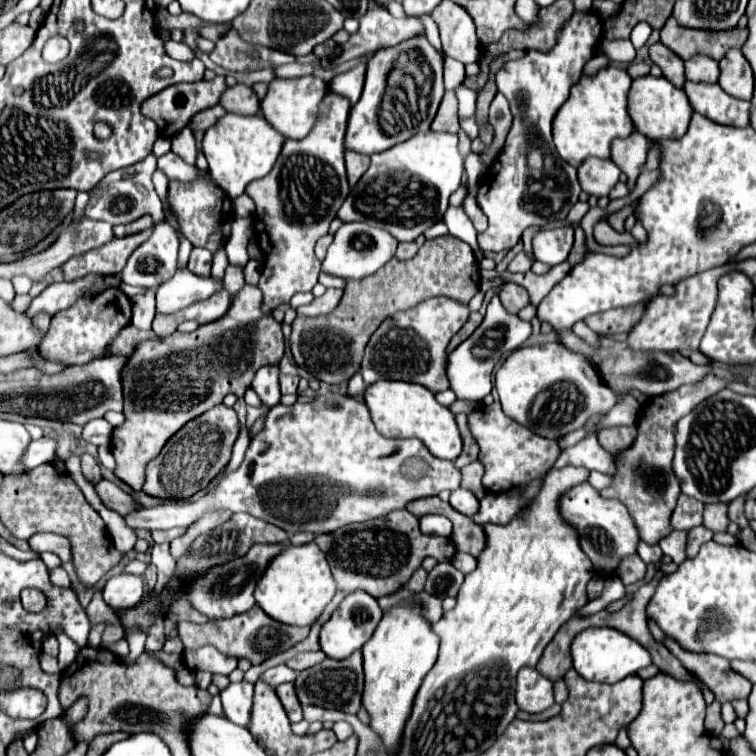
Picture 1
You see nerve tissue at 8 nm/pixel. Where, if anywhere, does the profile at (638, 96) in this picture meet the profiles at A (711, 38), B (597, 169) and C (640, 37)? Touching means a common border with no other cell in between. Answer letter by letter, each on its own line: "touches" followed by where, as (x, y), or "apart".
A: apart
B: apart
C: apart

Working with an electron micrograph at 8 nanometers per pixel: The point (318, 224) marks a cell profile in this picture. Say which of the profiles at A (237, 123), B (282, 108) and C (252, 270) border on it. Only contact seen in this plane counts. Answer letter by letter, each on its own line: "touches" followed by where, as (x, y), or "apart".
A: touches (270, 170)
B: touches (315, 121)
C: touches (259, 275)

